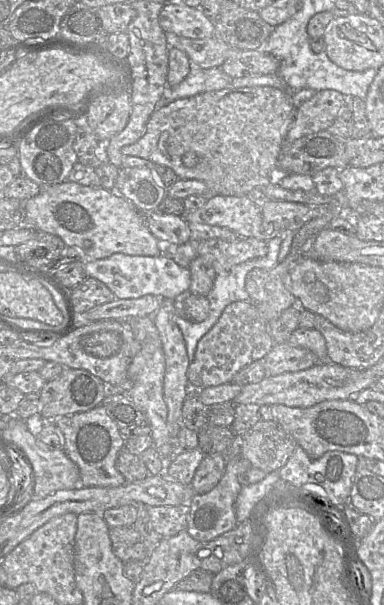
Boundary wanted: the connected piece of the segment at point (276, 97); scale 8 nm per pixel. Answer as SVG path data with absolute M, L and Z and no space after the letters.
M252 86L209 91L175 100L156 109L148 120L144 135L134 144L124 146L121 152L124 156L136 156L169 167L178 179L202 181L210 194L256 195L259 187L276 179L278 161L296 109L288 89Z

